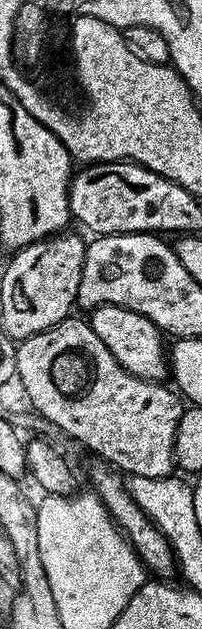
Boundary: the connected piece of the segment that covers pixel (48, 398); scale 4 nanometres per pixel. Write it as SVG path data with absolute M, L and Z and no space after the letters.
M67 318L43 333L20 340L16 349L17 375L22 378L36 414L54 423L59 430L66 431L71 438L78 439L87 450L97 454L98 460L112 465L126 476L167 477L174 474L175 429L179 429L179 417L186 404L172 386L164 387L164 382L140 379L127 373L127 369L111 357L111 349L95 337L84 318Z

